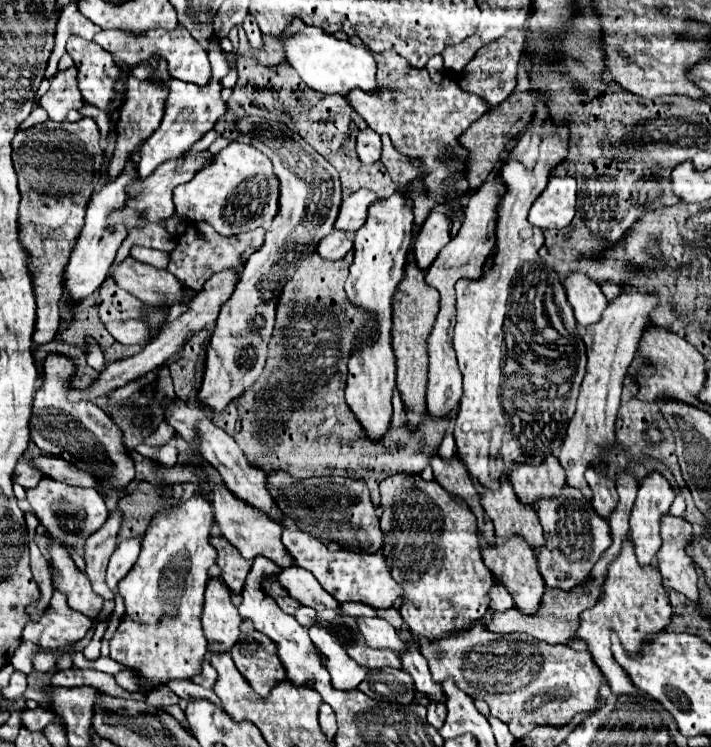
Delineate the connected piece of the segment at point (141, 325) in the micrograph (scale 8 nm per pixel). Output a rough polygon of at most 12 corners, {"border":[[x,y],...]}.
{"border":[[143,320],[107,322],[121,344],[145,346],[151,328]]}

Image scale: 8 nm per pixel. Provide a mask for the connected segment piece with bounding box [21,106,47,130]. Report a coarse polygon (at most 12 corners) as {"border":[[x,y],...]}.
{"border":[[35,108],[21,128],[35,126],[47,120],[47,112],[43,108]]}

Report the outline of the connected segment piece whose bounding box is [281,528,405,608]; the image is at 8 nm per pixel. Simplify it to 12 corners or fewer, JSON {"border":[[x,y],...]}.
{"border":[[283,530],[295,564],[337,602],[405,602],[381,554]]}

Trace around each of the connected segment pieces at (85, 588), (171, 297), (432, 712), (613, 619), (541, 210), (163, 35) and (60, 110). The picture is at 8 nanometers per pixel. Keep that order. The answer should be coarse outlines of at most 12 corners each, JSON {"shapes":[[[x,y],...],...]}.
{"shapes":[[[53,544],[55,586],[69,606],[95,618],[103,600],[65,546]],[[131,256],[111,266],[117,286],[149,306],[173,306],[183,286],[173,274]],[[445,704],[427,706],[427,722],[437,730],[447,716]],[[633,542],[609,566],[601,602],[581,614],[587,646],[615,696],[641,696],[611,654],[609,630],[639,654],[671,624],[657,568]],[[551,176],[529,210],[529,222],[567,228],[575,216],[577,182]],[[179,24],[131,38],[101,30],[97,42],[119,66],[161,58],[171,78],[207,86],[207,52]],[[75,66],[57,72],[39,106],[49,118],[63,122],[79,110]]]}

